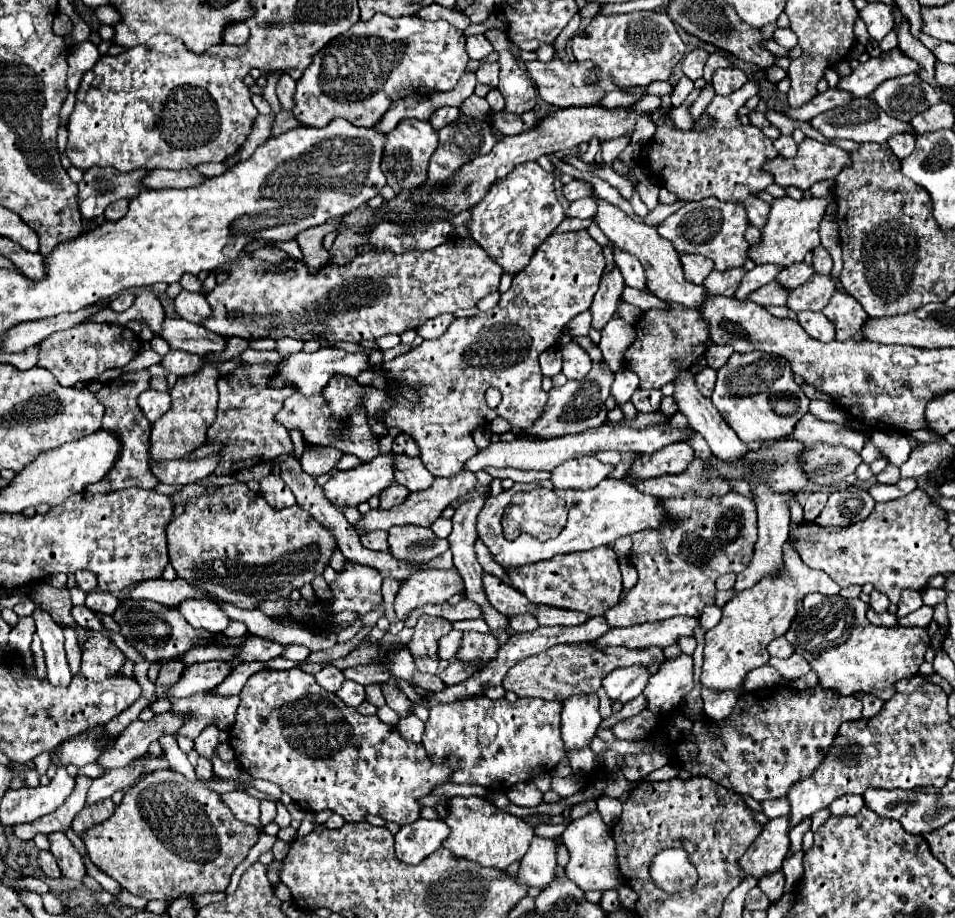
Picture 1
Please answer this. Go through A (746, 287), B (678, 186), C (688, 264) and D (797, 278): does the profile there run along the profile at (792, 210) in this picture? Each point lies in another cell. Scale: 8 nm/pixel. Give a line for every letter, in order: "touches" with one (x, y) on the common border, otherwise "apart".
A: touches (771, 263)
B: touches (767, 218)
C: apart
D: touches (793, 264)

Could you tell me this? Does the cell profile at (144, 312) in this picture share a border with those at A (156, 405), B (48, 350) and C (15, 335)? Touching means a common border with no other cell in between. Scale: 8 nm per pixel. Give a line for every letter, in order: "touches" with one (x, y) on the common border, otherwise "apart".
A: apart
B: touches (107, 321)
C: touches (96, 313)

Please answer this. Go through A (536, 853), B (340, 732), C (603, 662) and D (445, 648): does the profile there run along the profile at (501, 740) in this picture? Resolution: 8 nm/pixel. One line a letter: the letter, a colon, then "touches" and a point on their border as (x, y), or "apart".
A: apart
B: touches (437, 762)
C: touches (541, 698)
D: apart

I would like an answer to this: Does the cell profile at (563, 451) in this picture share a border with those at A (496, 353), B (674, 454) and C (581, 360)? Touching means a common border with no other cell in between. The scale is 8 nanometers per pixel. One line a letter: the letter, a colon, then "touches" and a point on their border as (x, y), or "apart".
A: touches (469, 459)
B: touches (663, 447)
C: apart

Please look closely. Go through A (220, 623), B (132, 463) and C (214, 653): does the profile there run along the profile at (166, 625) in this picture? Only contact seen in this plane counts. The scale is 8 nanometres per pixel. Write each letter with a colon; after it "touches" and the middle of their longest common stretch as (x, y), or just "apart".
A: touches (193, 625)
B: apart
C: touches (202, 645)

